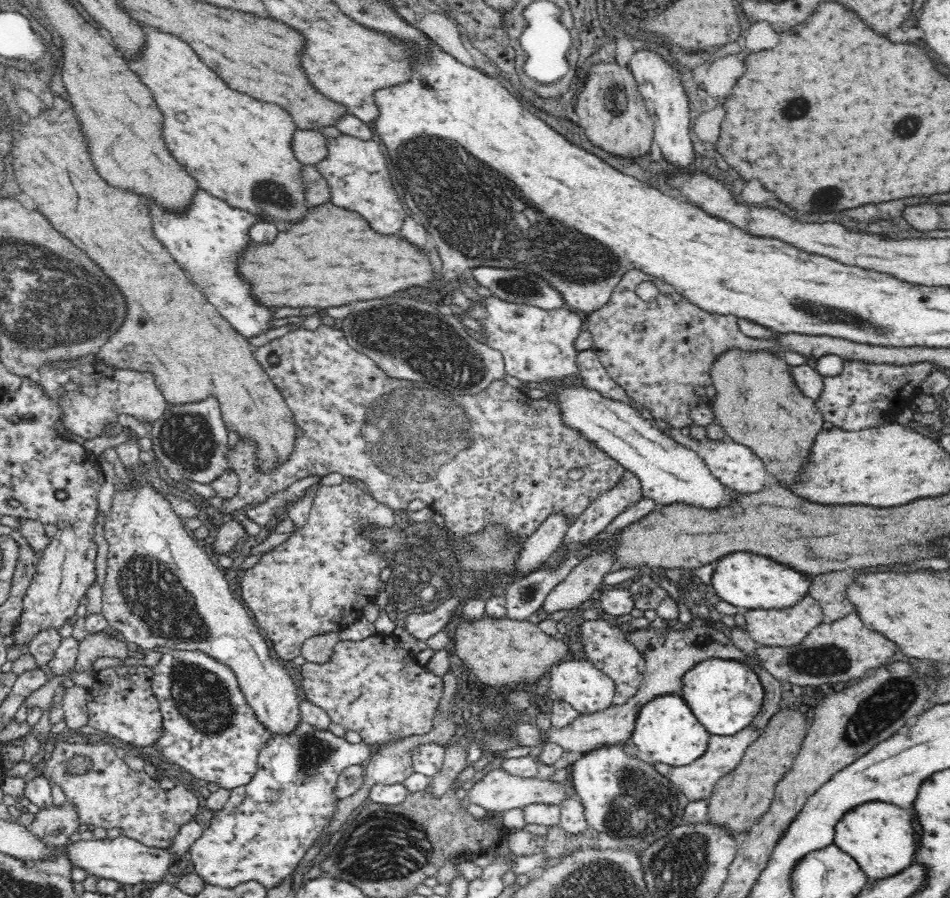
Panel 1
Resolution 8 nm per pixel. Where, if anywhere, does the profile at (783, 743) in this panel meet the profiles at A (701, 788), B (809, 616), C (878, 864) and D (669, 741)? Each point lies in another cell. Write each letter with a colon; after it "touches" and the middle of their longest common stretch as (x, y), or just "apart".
A: touches (734, 766)
B: apart
C: apart
D: apart

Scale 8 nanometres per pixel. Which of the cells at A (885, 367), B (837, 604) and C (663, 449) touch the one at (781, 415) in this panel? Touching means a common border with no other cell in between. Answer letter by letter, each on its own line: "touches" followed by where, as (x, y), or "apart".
A: touches (819, 411)
B: apart
C: apart

